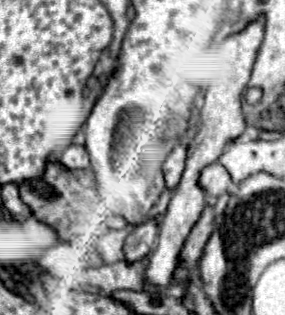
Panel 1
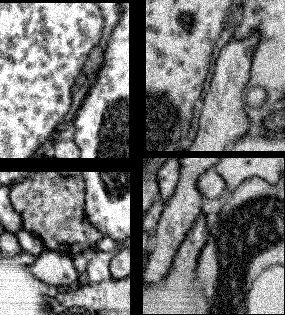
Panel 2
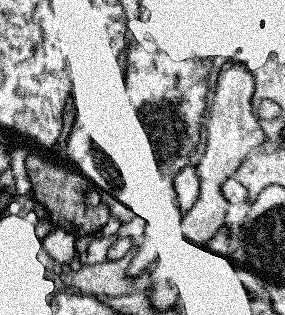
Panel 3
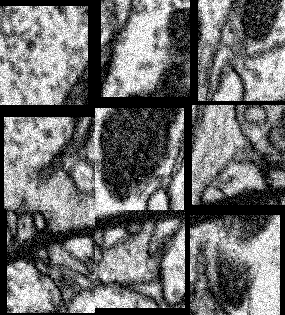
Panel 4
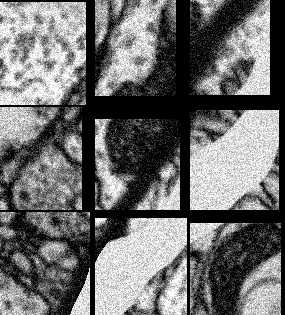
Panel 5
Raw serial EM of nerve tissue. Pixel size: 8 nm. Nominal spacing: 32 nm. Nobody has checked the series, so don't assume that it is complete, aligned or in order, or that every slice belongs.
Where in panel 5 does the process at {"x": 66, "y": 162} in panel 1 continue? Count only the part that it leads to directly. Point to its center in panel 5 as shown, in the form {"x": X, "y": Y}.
{"x": 76, "y": 146}

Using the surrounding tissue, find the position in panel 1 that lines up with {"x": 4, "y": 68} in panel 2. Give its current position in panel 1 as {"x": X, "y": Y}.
{"x": 14, "y": 72}

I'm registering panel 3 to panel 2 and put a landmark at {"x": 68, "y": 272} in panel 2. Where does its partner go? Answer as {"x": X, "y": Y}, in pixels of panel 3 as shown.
{"x": 71, "y": 251}

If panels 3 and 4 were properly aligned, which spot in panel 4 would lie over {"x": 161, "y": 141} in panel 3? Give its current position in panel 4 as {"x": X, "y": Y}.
{"x": 139, "y": 158}

